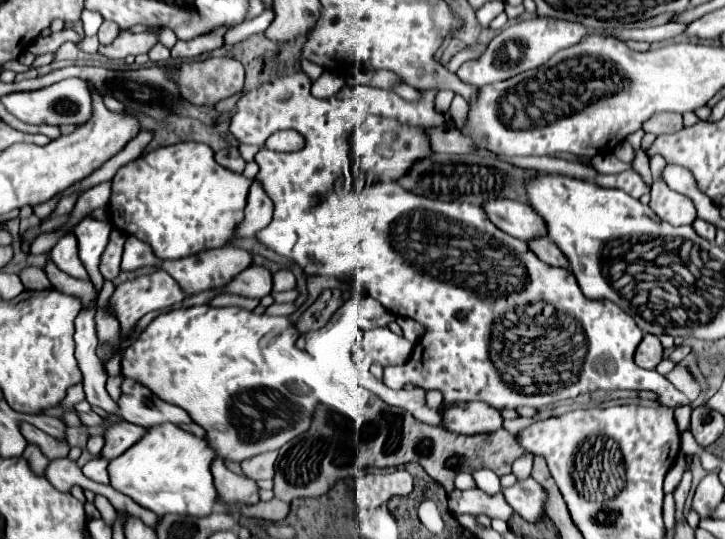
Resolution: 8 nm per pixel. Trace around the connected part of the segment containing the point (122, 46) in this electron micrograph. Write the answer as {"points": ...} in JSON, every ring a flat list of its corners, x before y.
{"points":[[159,25,149,27,143,33,129,33,121,31,119,37,103,47,103,55,109,59,125,59,127,55,139,55,139,53,149,53,155,43,159,43]]}

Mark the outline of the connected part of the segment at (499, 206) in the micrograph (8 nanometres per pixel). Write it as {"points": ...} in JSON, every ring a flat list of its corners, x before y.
{"points":[[503,199,487,203,483,209,487,209,491,221,511,237,517,237,521,241,547,237,545,219,529,203]]}

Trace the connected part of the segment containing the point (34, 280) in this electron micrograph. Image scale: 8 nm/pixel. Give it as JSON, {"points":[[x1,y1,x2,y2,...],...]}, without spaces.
{"points":[[27,267,19,273,25,289,47,289,51,287,47,277,45,277,45,271,43,269,37,269,37,267]]}

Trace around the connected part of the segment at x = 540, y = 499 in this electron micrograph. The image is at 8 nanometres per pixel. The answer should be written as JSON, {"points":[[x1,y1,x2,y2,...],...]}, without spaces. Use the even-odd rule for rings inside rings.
{"points":[[533,477,519,481,509,489,503,489,503,493,515,513,519,513,525,521,539,523,545,517,547,491]]}

